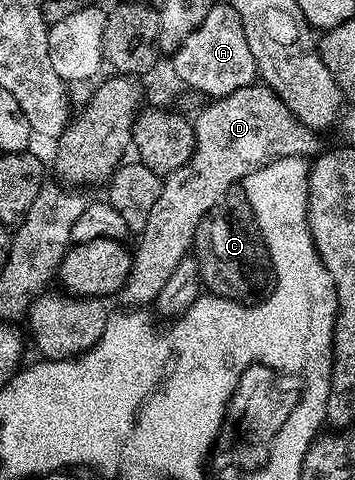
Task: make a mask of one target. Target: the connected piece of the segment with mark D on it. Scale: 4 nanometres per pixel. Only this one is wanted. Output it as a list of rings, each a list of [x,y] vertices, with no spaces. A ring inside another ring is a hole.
[[[243,85],[238,91],[225,93],[222,99],[205,107],[198,113],[193,123],[195,133],[195,149],[189,158],[189,163],[174,171],[162,182],[159,201],[155,201],[155,209],[151,209],[151,218],[147,225],[139,232],[141,239],[135,246],[133,265],[123,289],[119,293],[124,306],[129,309],[145,309],[156,304],[159,297],[159,289],[167,285],[167,277],[179,261],[183,261],[185,255],[190,254],[193,246],[193,238],[199,229],[199,221],[212,207],[221,202],[230,194],[229,191],[237,182],[248,180],[251,172],[257,167],[267,165],[276,159],[283,157],[313,157],[322,150],[318,136],[310,129],[301,124],[299,120],[287,109],[287,105],[273,90],[264,85]]]

